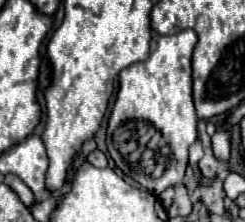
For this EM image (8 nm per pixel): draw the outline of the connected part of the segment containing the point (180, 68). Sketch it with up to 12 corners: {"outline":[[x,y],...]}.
{"outline":[[155,33],[119,73],[107,147],[155,195],[197,141],[197,33]]}

